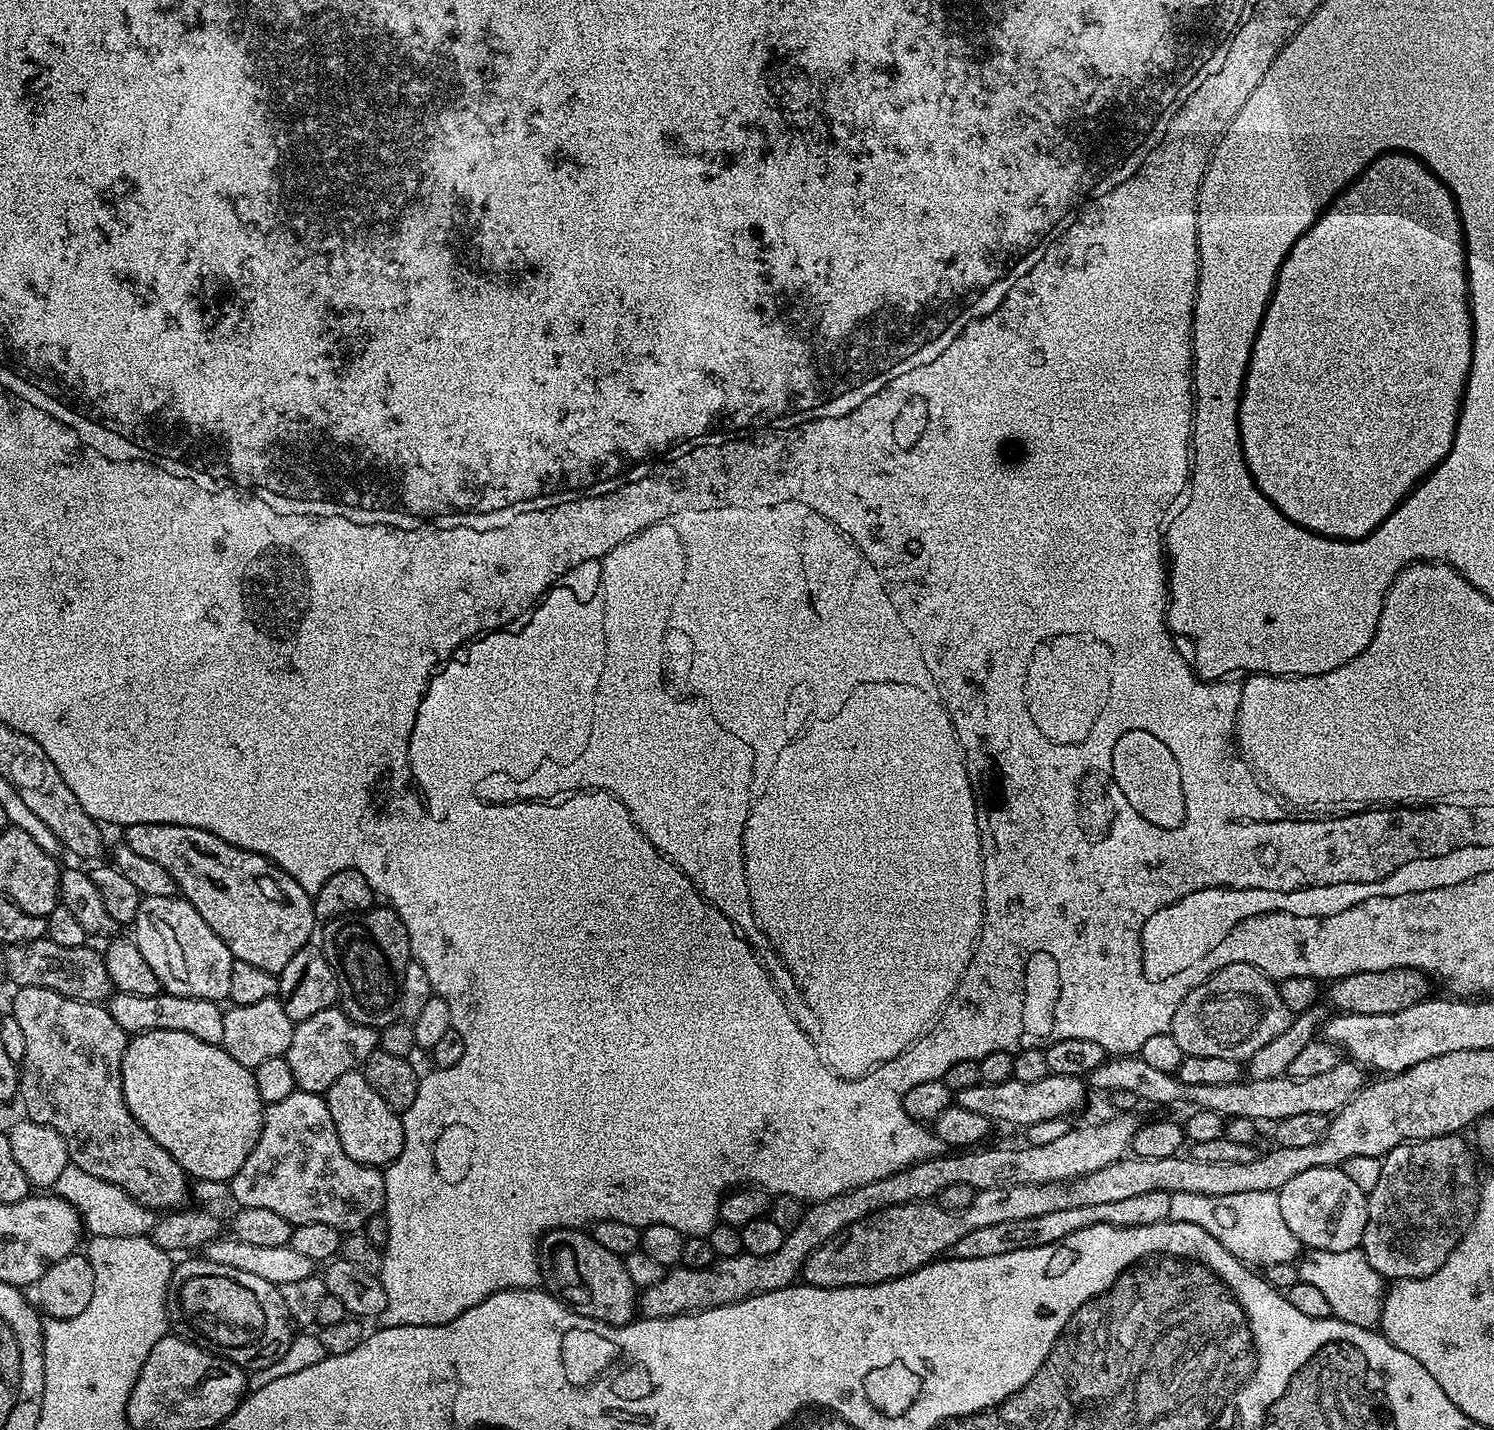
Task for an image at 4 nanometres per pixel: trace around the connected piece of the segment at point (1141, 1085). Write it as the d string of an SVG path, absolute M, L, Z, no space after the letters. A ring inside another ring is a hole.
M1139 1054L1131 1056L1112 1056L1105 1058L1102 1066L1094 1070L1090 1077L1098 1091L1110 1094L1114 1090L1134 1090L1138 1098L1147 1104L1192 1104L1196 1108L1214 1110L1219 1116L1231 1118L1241 1116L1257 1122L1270 1120L1277 1122L1291 1118L1294 1114L1320 1114L1328 1116L1346 1107L1356 1095L1363 1090L1366 1083L1365 1069L1361 1065L1347 1059L1341 1059L1334 1070L1326 1070L1326 1074L1318 1074L1315 1078L1292 1079L1291 1076L1278 1078L1262 1078L1222 1086L1198 1086L1190 1082L1182 1082L1179 1075L1163 1072L1155 1066L1149 1066Z

